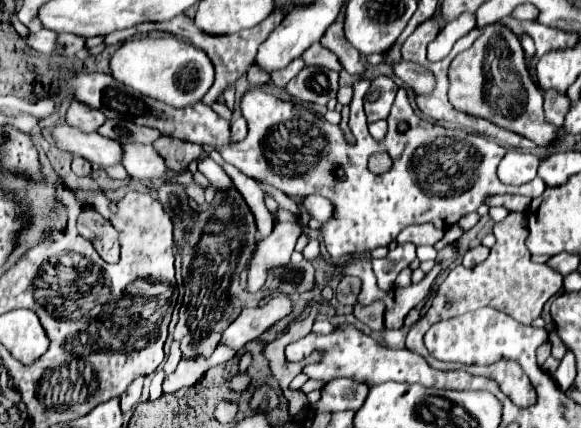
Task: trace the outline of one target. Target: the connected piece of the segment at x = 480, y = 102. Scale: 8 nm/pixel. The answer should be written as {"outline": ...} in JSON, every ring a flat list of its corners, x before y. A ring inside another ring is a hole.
{"outline":[[499,23,487,25,483,35,451,61,449,103,467,115,485,117,541,147,553,145,559,137,559,129,543,117,543,93,527,71,521,41]]}

